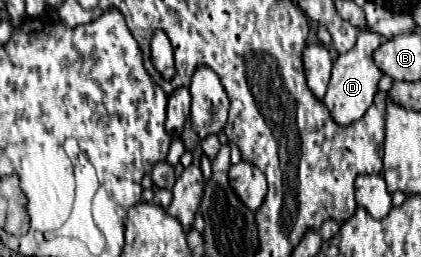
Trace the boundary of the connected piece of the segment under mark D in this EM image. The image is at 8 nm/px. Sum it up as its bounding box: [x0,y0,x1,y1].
[322,29,386,127]

